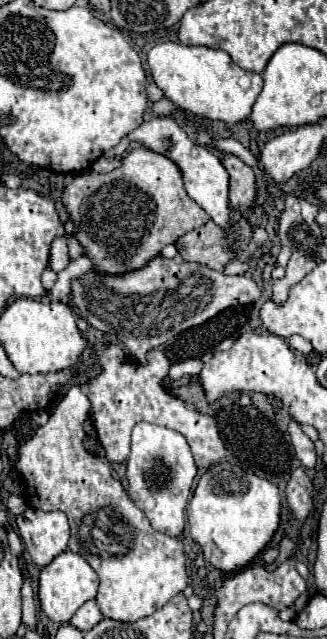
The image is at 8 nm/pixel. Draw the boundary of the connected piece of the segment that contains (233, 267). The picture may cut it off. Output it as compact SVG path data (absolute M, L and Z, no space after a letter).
M229 262L223 272L225 272L225 274L245 274L255 268L256 265L250 262Z

